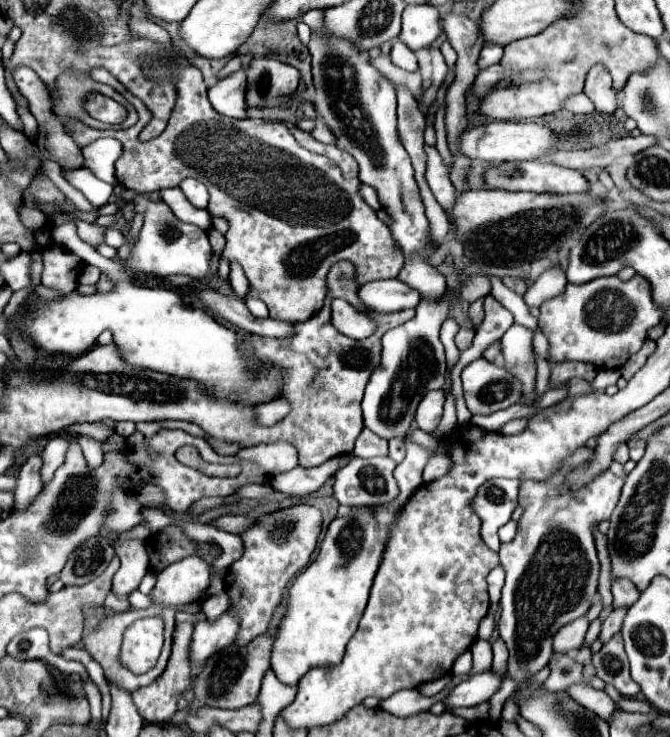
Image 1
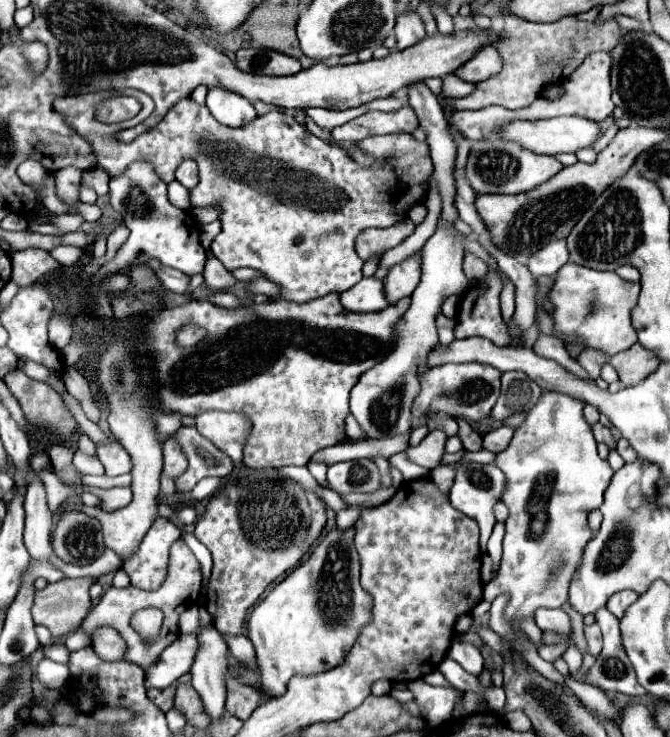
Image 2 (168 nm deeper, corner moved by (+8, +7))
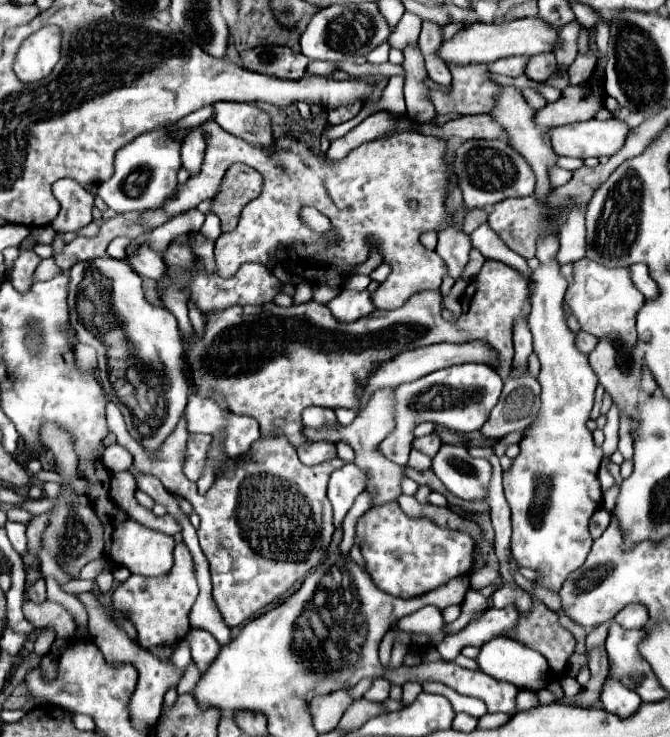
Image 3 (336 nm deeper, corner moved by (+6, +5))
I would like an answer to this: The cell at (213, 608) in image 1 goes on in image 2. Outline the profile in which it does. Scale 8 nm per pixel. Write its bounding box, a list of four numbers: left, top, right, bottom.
[190,625,226,721]

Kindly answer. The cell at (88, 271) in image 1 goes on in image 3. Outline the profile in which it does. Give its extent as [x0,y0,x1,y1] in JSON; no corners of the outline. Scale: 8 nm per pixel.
[108,237,130,259]

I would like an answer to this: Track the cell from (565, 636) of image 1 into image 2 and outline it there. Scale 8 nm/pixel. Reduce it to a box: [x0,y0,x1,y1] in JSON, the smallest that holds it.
[536,609,570,635]

